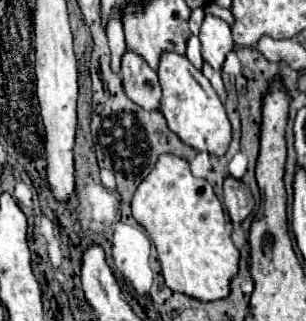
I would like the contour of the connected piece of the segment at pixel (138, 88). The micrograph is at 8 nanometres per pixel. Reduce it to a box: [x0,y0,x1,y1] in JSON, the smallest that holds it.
[121,51,161,111]

